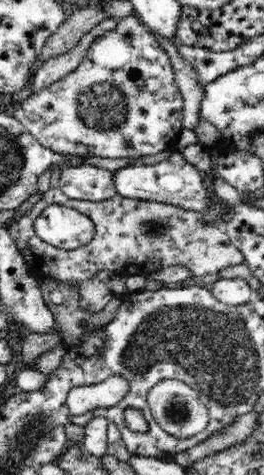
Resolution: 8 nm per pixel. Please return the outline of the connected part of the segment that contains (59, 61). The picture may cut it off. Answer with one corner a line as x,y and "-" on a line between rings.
115,17
104,18
95,28
86,32
76,47
70,48
65,54
48,58
42,66
34,72
32,93
47,88
52,82
61,80
73,72
85,58
91,43
105,32
113,30
118,20

